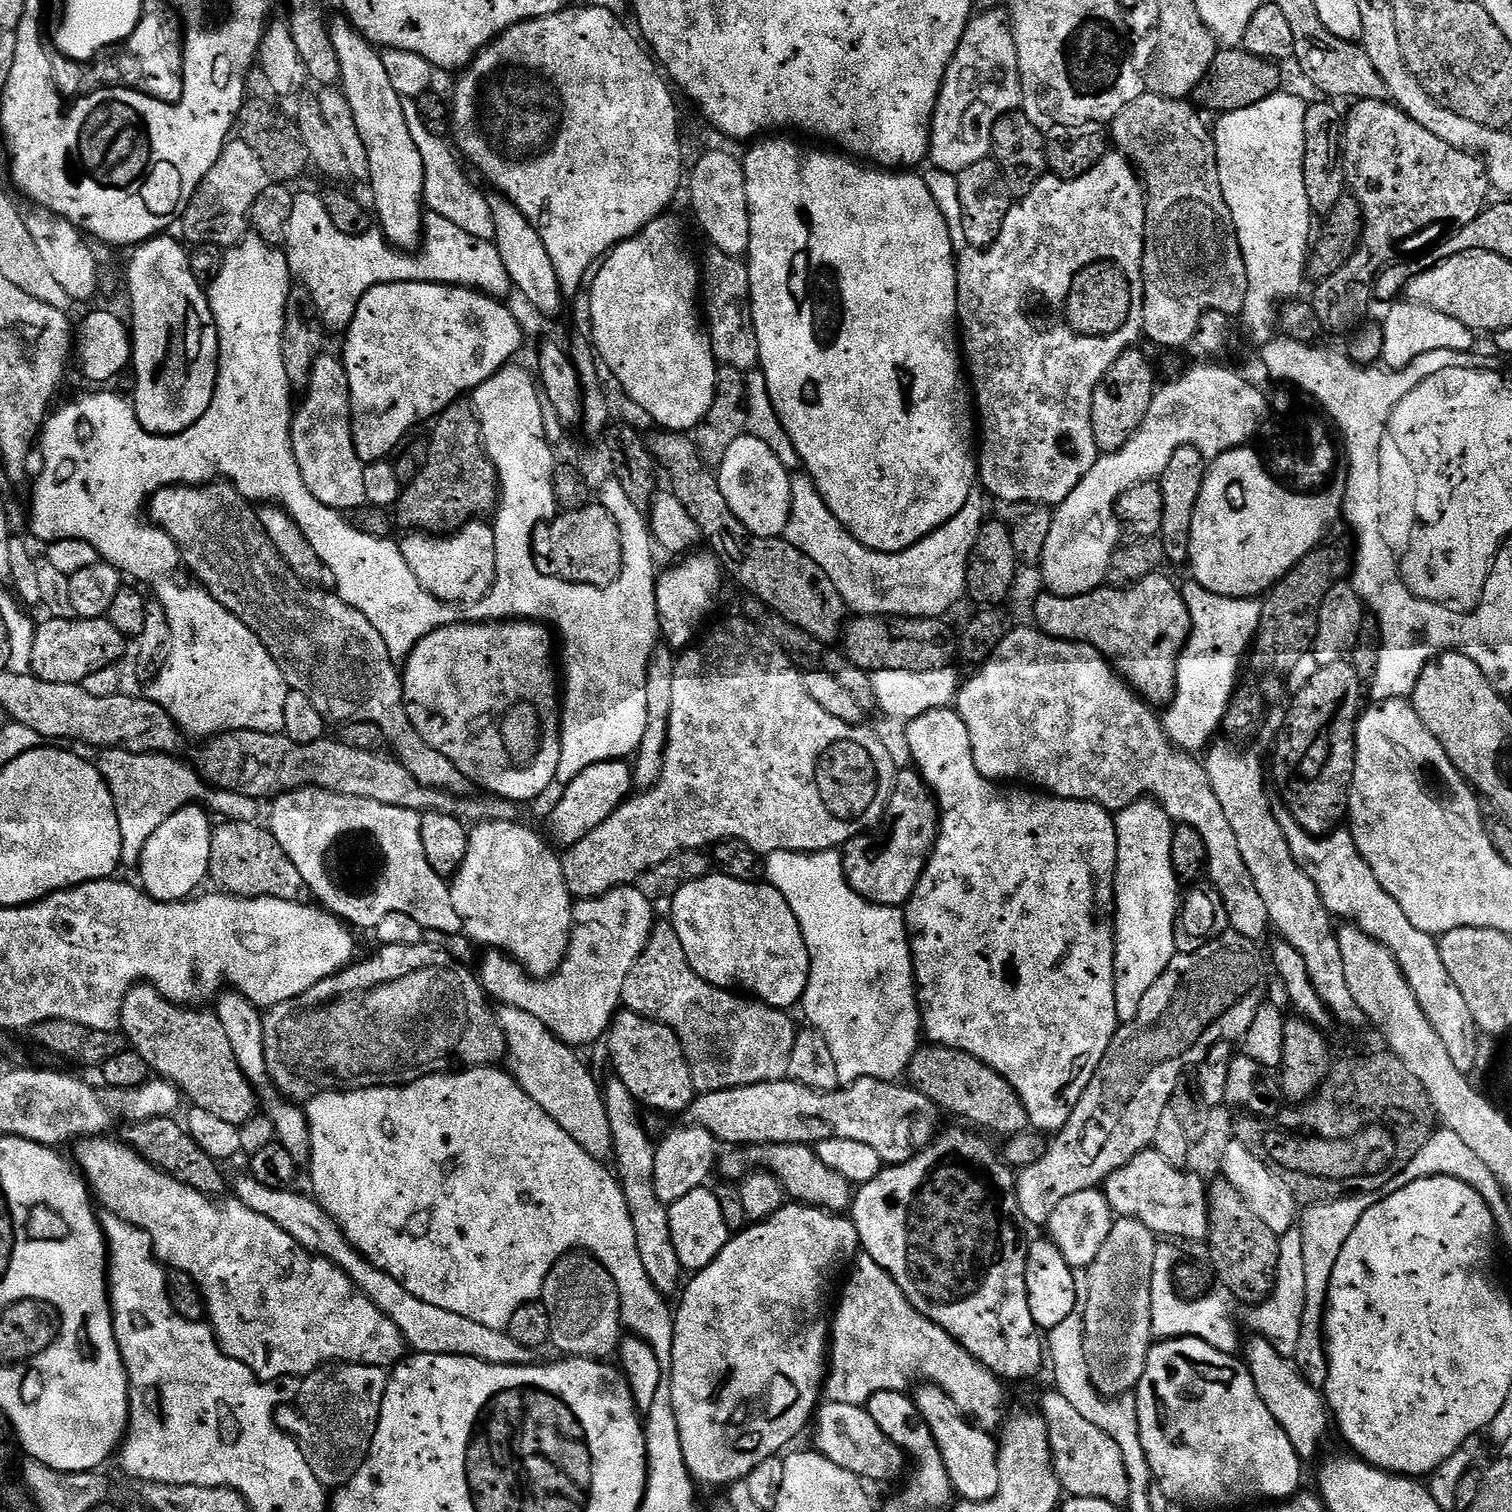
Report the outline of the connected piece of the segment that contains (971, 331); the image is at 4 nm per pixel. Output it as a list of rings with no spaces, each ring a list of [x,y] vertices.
[[[1119,150],[1109,151],[1107,156],[1101,156],[1093,168],[1081,171],[1079,174],[1073,175],[1071,178],[1065,178],[1063,175],[1052,176],[1053,174],[1045,174],[1031,185],[1032,190],[1025,194],[1024,201],[1017,203],[1008,215],[1008,223],[1004,225],[1004,230],[1000,234],[1000,239],[995,244],[989,244],[983,250],[973,251],[972,257],[968,261],[959,265],[960,283],[962,285],[963,296],[963,316],[962,316],[962,352],[966,357],[966,368],[970,373],[971,383],[974,385],[974,400],[978,405],[978,420],[982,425],[982,451],[978,456],[978,480],[981,485],[993,497],[997,496],[1000,500],[1009,500],[1012,504],[1024,504],[1023,506],[1059,506],[1065,498],[1074,490],[1074,486],[1078,486],[1082,482],[1082,478],[1086,478],[1086,474],[1090,474],[1090,470],[1096,465],[1096,461],[1100,459],[1102,453],[1100,447],[1096,445],[1096,435],[1094,434],[1094,426],[1092,425],[1092,403],[1094,402],[1097,388],[1104,381],[1104,375],[1114,366],[1114,362],[1118,362],[1118,358],[1123,352],[1127,352],[1129,348],[1139,345],[1142,337],[1145,335],[1144,326],[1144,307],[1148,301],[1146,295],[1146,285],[1144,285],[1144,249],[1146,247],[1146,237],[1148,235],[1148,202],[1146,199],[1146,184],[1142,179],[1141,173],[1134,169],[1133,161],[1129,159],[1123,152]]]

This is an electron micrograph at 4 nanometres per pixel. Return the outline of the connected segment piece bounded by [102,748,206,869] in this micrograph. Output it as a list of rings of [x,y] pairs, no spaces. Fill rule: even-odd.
[[[113,748],[105,751],[103,756],[104,779],[108,781],[108,788],[116,799],[116,809],[122,826],[120,862],[125,869],[135,869],[154,830],[158,830],[158,826],[162,826],[178,810],[199,801],[206,784],[201,773],[191,763],[183,764],[176,760],[180,758],[172,754],[126,752],[122,748]]]

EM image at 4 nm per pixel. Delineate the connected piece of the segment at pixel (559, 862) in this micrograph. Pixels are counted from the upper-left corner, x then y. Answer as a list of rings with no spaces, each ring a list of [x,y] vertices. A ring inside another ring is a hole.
[[[515,819],[485,820],[471,829],[466,858],[451,881],[454,908],[464,923],[464,932],[489,949],[499,950],[520,961],[533,976],[553,976],[572,941],[574,897],[564,877],[564,862],[557,849],[532,828],[515,824]]]

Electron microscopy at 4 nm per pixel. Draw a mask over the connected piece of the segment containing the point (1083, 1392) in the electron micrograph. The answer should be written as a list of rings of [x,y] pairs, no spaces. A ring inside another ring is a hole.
[[[1074,1314],[1051,1329],[1048,1334],[1048,1350],[1051,1363],[1052,1360],[1054,1362],[1057,1391],[1060,1391],[1063,1397],[1075,1406],[1082,1418],[1093,1422],[1108,1435],[1116,1438],[1116,1444],[1123,1450],[1124,1458],[1129,1462],[1128,1476],[1132,1480],[1133,1489],[1138,1492],[1140,1490],[1147,1491],[1151,1487],[1154,1477],[1141,1440],[1140,1415],[1137,1410],[1136,1397],[1129,1394],[1105,1400],[1101,1396],[1094,1383],[1094,1372],[1086,1349],[1083,1317]]]

